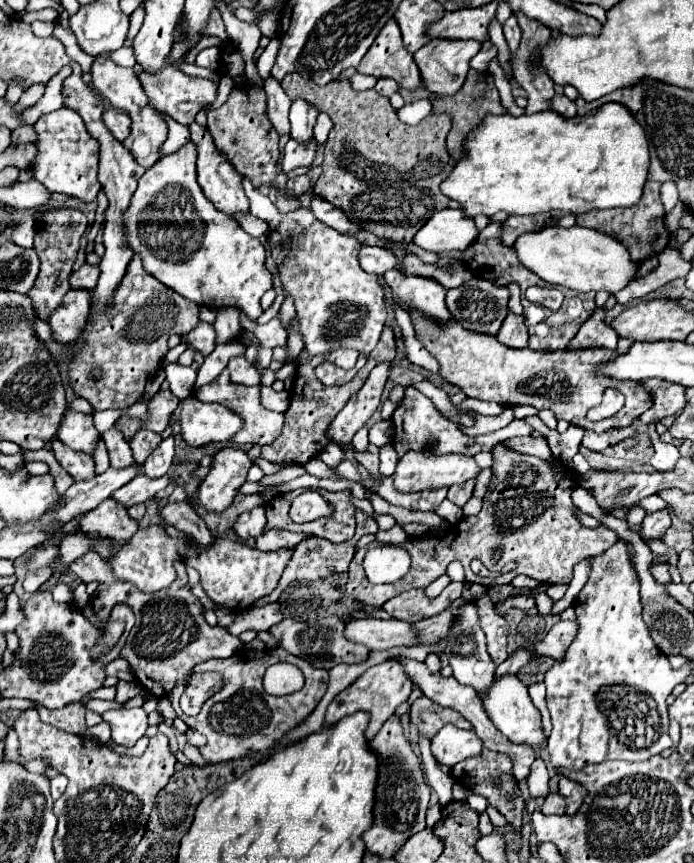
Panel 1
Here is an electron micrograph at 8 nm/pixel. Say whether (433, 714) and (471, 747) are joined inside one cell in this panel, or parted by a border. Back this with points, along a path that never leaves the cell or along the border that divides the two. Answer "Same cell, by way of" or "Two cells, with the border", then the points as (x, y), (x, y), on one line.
Two cells, with the border (430, 740), (443, 727), (445, 727), (445, 725), (451, 724), (462, 730), (473, 729)

